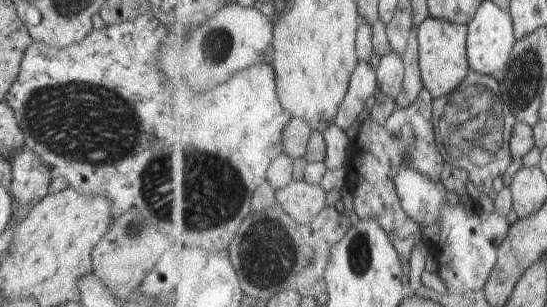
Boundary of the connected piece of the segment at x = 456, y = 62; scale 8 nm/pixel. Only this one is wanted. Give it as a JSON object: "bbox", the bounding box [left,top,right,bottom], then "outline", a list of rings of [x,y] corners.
{"bbox":[419,17,473,99],"outline":[[[429,17],[419,29],[422,69],[426,88],[437,99],[449,96],[466,82],[467,77],[473,71],[468,53],[470,25]]]}

